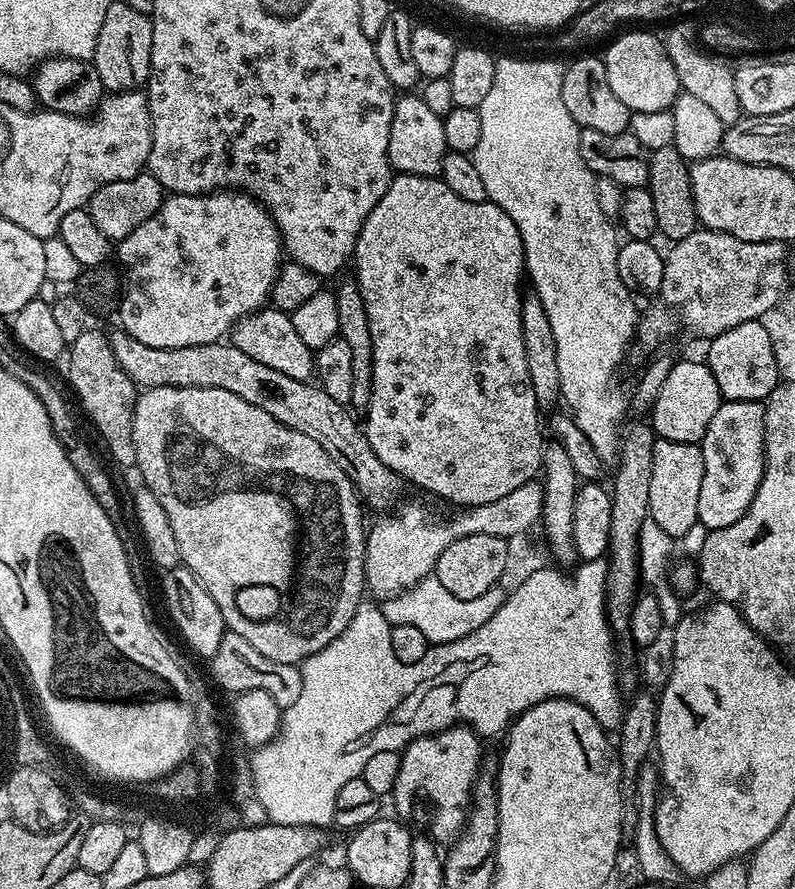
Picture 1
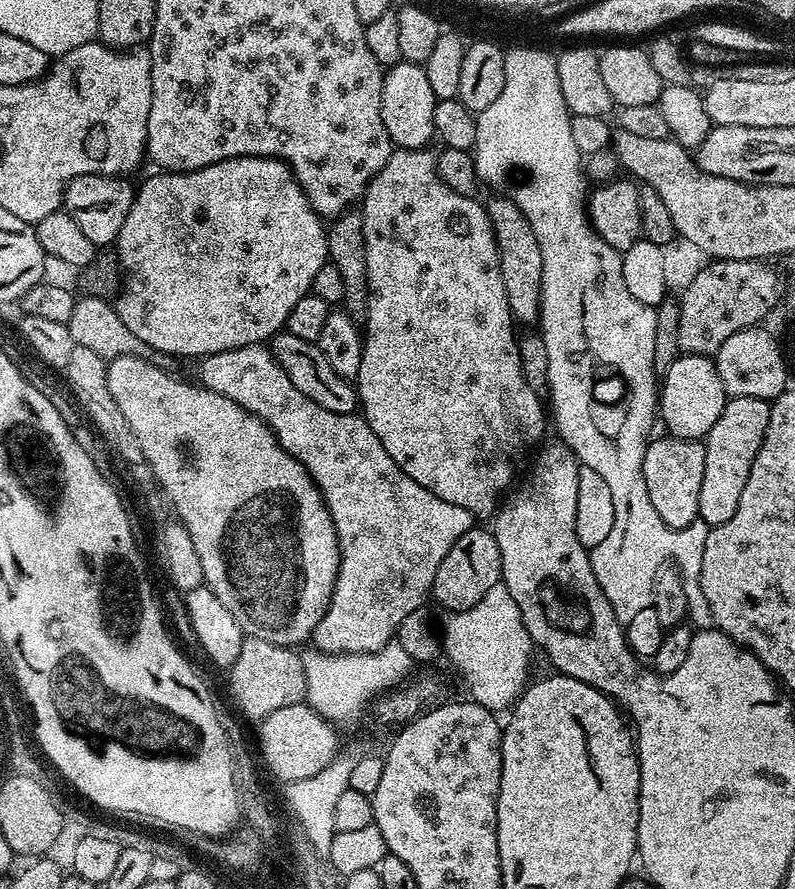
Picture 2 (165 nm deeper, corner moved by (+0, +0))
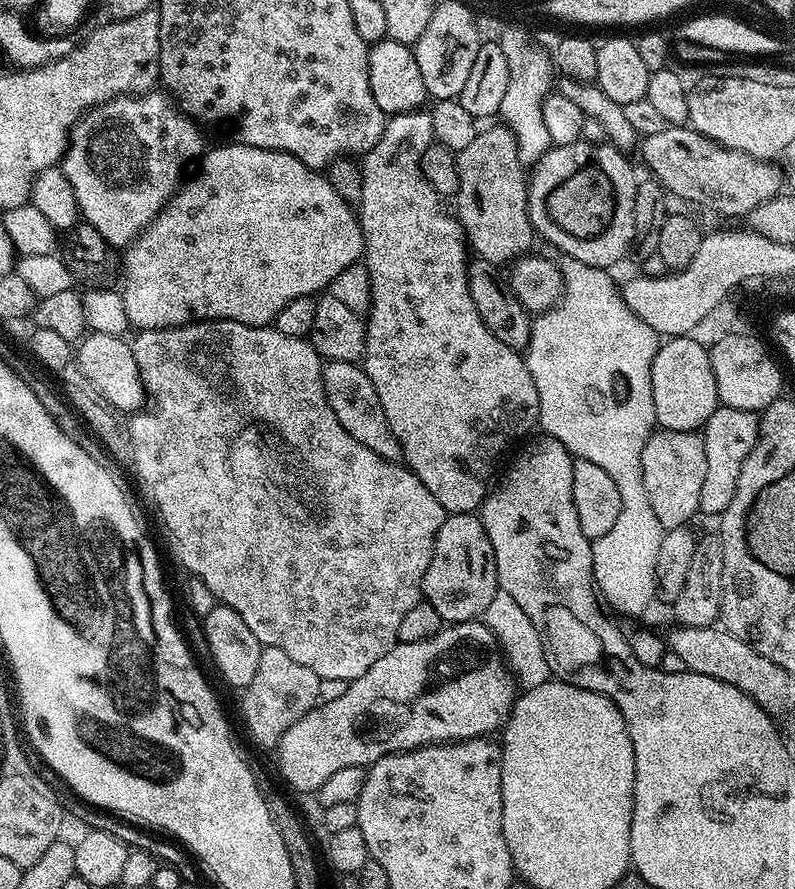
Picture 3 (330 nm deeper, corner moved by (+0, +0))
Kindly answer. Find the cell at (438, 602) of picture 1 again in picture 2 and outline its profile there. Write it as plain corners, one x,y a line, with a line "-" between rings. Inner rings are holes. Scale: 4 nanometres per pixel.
501,582
482,594
482,602
461,612
448,612
445,617
442,620
442,652
464,675
470,700
492,713
507,713
529,683
528,667
534,653
518,602
514,602
510,590

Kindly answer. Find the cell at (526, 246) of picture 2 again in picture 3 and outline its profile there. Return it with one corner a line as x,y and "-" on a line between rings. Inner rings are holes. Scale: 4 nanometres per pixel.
496,122
493,128
481,127
477,131
474,142
470,142
466,150
456,153
456,165
458,166
458,190
454,197
454,203
456,203
454,215
464,228
471,251
479,259
497,266
511,265
521,256
531,253
534,229
528,213
529,177
526,175
526,165
518,154
518,142
514,134
500,122

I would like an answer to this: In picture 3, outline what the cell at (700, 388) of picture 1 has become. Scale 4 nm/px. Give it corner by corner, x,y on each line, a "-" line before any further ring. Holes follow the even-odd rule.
674,336
665,339
660,345
660,349
654,354
654,362
650,366
650,386
652,387
652,393
654,394
654,414
656,415
657,425
665,432
696,432
703,429
704,423
710,418
710,414
714,414
714,410
720,404
718,398
718,390
716,389
716,383
714,382
714,370
710,366
710,358
708,357
709,349
698,342
694,342
689,336

